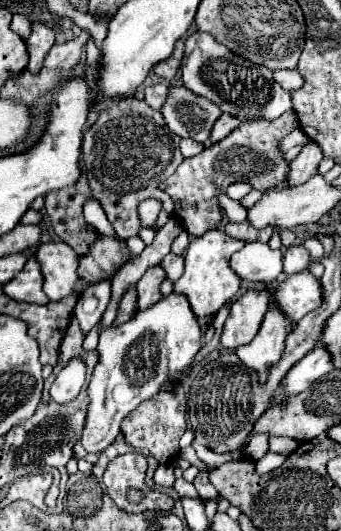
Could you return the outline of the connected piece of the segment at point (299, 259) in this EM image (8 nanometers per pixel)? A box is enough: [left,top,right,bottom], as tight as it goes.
[283,245,309,275]

